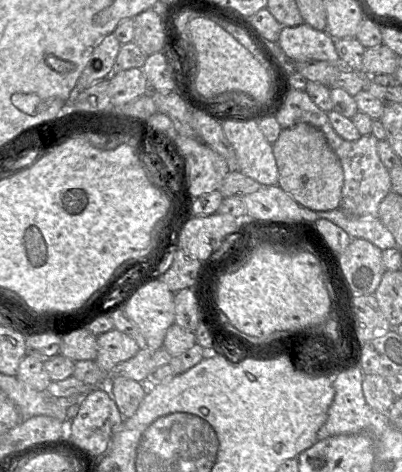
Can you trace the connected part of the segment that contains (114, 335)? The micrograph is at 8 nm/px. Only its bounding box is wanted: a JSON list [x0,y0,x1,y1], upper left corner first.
[96,328,140,382]

